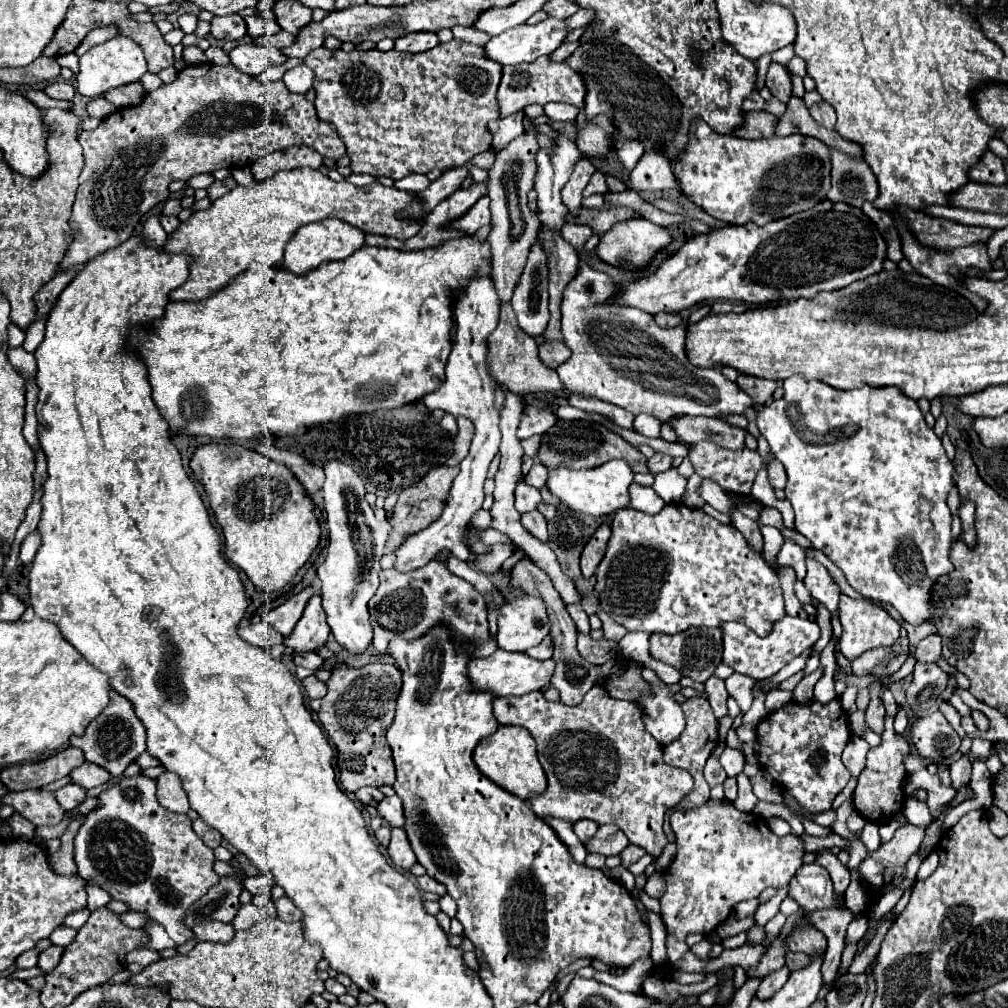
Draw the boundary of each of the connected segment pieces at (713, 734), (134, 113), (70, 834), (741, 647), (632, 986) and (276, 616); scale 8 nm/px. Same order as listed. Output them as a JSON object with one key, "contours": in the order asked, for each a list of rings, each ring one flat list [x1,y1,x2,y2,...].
{"contours":[[[702,697,689,698,681,706,684,710,684,716,686,716,686,728,674,740,674,744,668,744,664,748,664,762,670,764,670,766,684,768,694,776,694,782,696,782,694,792,690,792,690,796,680,806,700,806,700,804,706,804,706,800,710,800,710,786,708,786,702,770,704,770,704,764,710,758,712,750,718,744,718,732,716,732,718,730,718,720,712,712,710,703]],[[200,64,186,66,178,72,176,80,162,84,158,90,148,92,138,106,120,108,106,116,96,130,84,130,80,134,80,144,84,148,84,170,80,174,80,188,72,206,70,228,74,230,74,240,70,242,60,270,74,268,128,240,138,226,140,218,152,210,158,202,168,198,168,184,174,180,188,180,202,172,214,172,218,168,238,168,250,166,262,156,286,150,290,146,308,146,320,152,324,158,340,160,346,156,342,138,322,122,316,114,312,102,302,94,292,94,282,80,260,84,256,78,246,76,232,64]],[[76,814,70,818,70,824,66,828,66,832,62,834,62,846,50,854,50,866,54,868,54,872,58,874,76,874,76,864,74,864,74,838,84,822,84,814]],[[788,614,782,620,774,622,770,636,764,636,764,638,754,634,750,628,746,628,738,622,722,622,720,630,722,630,722,644,724,644,722,662,728,664,734,672,746,674,754,680,764,680,764,678,776,674,790,660,794,660,796,656,800,656,804,650,812,648,820,640,820,626,816,620,788,616]],[[638,960,630,968,626,968,626,972,622,976,612,976,610,972,596,972,592,966,584,966,576,974,584,976,584,978,594,978,608,986,614,986,618,992,636,992,650,972,652,972,652,962]],[[312,588,302,590,300,594,296,594,296,596,292,596,290,600,286,600,282,606,270,610,270,612,264,616,264,620,266,620,272,628,276,628,284,638,290,636,292,630,294,630,294,626,296,626,296,622,302,618,302,610,304,610,304,606,306,606,306,602,310,600,312,594,314,594]]]}

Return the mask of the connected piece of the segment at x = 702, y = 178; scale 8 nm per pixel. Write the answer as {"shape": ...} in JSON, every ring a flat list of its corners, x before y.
{"shape":[[694,120,686,152,672,164,676,182,696,206,726,224,754,222,758,226,822,202,830,190,830,170,830,150,816,138,792,134,746,140,718,134,704,120]]}

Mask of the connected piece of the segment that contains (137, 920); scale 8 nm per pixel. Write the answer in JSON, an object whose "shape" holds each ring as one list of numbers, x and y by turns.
{"shape":[[128,910,128,912,124,912,124,914,118,914,118,916,120,916,120,920,122,920,128,928,140,928,140,926,146,922,144,916,140,916,138,912,132,912,132,910]]}

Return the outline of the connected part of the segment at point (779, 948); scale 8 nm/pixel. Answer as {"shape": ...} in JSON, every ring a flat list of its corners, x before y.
{"shape":[[780,936,770,944,770,948,764,952,764,956,762,956,762,960,760,960,760,964,758,964,758,968,754,968,754,970,750,970,748,972,748,976,766,976,766,974,770,974,770,972,774,972,774,970,778,970,778,968,782,968,784,966,784,952,788,950,788,946,780,940]]}

